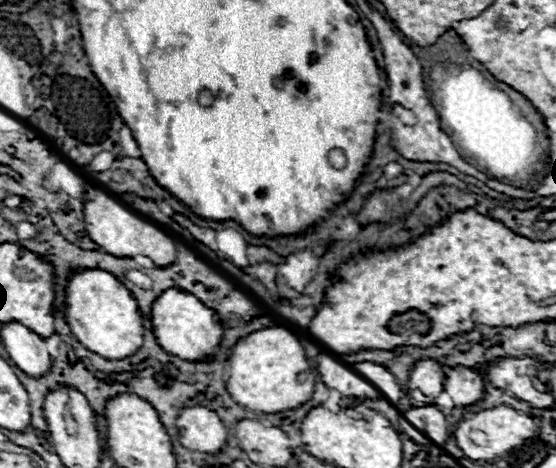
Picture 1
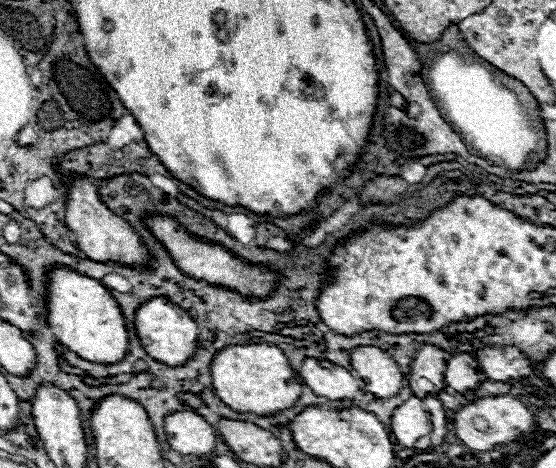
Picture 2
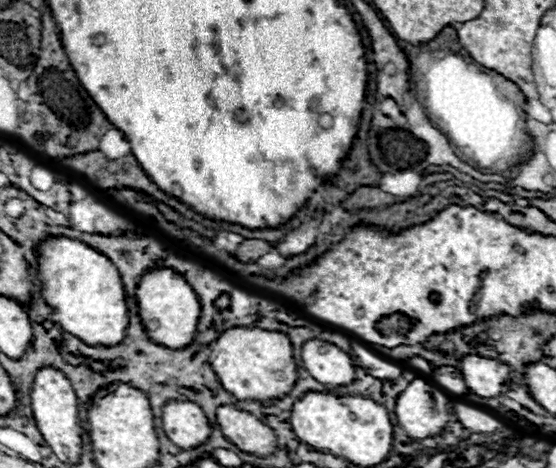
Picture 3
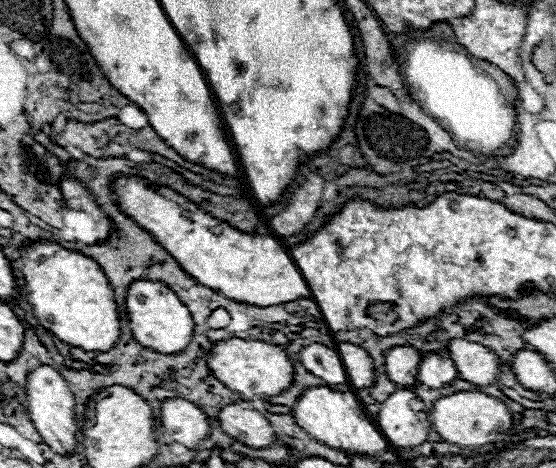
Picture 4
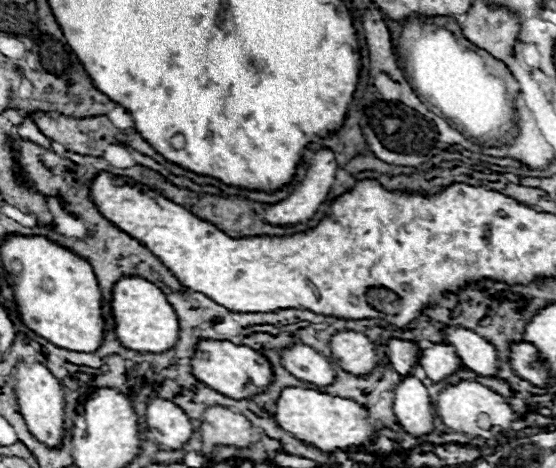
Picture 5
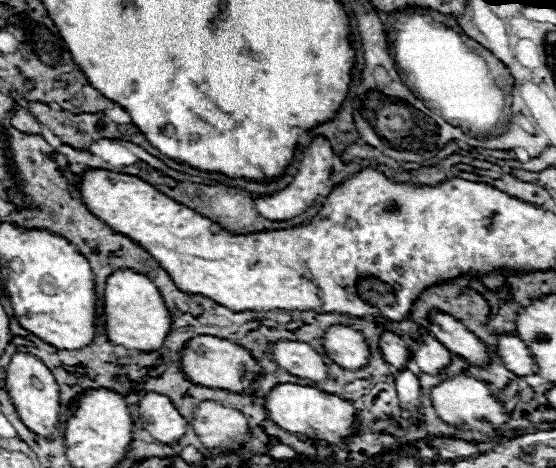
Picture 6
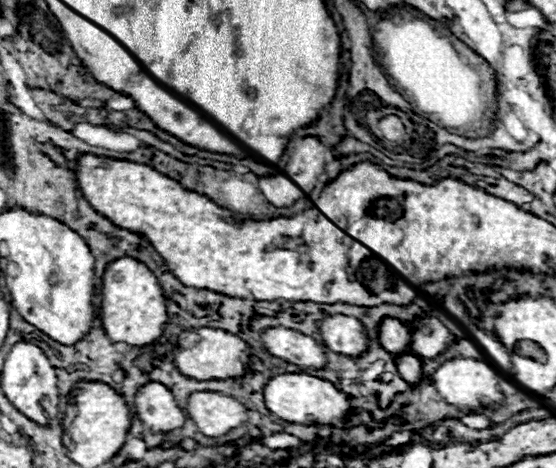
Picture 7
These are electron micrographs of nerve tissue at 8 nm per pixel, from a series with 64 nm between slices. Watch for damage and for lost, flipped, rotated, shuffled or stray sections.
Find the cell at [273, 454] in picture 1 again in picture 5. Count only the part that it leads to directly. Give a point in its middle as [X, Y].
[220, 427]

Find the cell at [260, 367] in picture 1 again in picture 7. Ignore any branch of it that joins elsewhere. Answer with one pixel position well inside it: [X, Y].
[210, 354]

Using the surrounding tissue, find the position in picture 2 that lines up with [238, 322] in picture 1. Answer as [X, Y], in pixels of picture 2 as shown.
[226, 336]

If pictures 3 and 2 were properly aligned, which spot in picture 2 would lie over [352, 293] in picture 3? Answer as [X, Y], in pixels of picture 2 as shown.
[361, 276]

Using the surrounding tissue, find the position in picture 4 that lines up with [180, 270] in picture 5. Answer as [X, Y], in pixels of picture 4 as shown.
[188, 266]

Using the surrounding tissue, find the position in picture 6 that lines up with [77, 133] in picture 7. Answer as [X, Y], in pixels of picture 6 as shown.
[71, 140]

